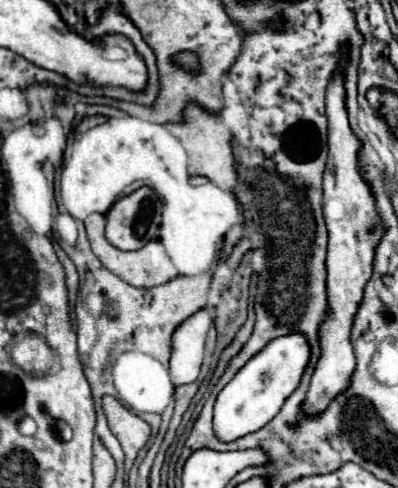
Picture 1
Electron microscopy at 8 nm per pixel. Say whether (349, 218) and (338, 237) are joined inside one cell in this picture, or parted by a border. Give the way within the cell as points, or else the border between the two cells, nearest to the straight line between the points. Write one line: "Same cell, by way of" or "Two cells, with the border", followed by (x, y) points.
Same cell, by way of (337, 226)

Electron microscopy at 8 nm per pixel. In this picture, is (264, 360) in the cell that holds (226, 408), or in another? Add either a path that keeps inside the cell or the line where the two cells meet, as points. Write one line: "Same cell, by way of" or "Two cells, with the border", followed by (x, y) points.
Same cell, by way of (245, 384)

